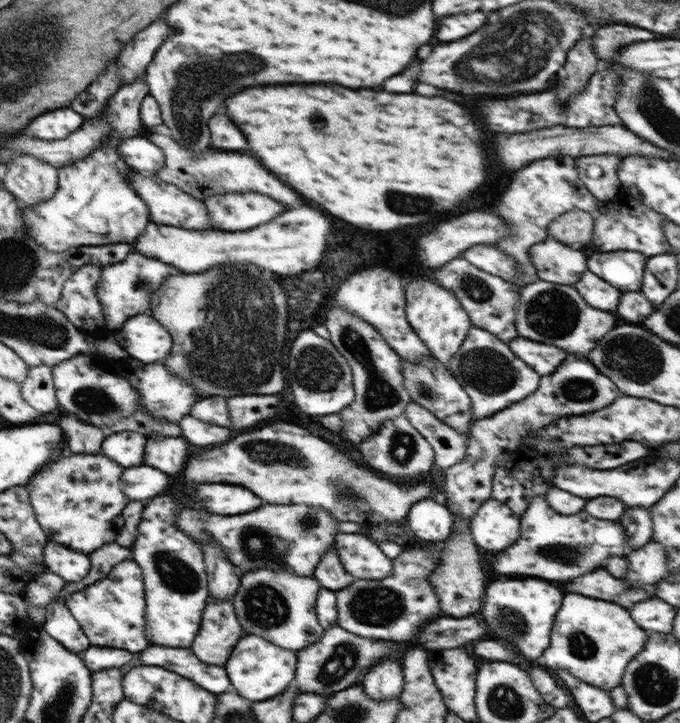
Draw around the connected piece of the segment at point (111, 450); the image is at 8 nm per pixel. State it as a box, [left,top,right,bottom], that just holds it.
[102,432,146,466]

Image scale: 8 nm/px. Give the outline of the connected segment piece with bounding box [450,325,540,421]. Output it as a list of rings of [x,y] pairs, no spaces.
[[[474,325],[460,345],[459,352],[451,359],[450,367],[462,389],[471,398],[475,421],[490,417],[510,404],[524,400],[538,388],[540,382],[540,376],[511,352],[508,343]]]

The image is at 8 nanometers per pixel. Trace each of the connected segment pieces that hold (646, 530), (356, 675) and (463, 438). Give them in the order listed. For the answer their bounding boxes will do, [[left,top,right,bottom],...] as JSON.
[[618,508,654,550],[294,625,412,695],[404,400,469,469]]

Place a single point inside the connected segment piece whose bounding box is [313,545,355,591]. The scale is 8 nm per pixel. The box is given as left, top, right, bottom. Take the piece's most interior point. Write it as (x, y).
(331, 574)

